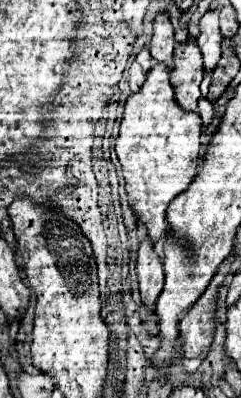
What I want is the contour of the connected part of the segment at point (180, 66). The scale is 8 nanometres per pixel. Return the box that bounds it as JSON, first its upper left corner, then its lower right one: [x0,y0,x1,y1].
[170,39,204,111]

